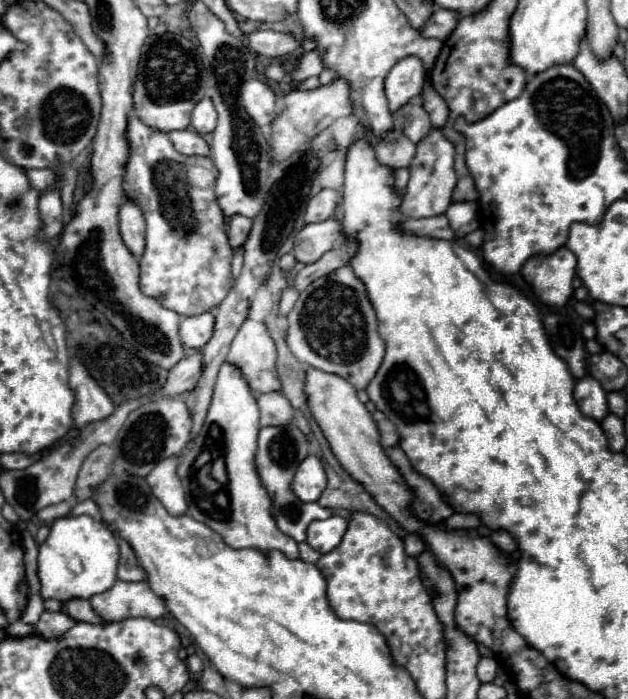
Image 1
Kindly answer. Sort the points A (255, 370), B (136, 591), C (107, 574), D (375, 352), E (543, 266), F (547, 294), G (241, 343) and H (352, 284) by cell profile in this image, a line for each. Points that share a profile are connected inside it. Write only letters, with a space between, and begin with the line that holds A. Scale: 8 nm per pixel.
A G
B
C
D H
E F

